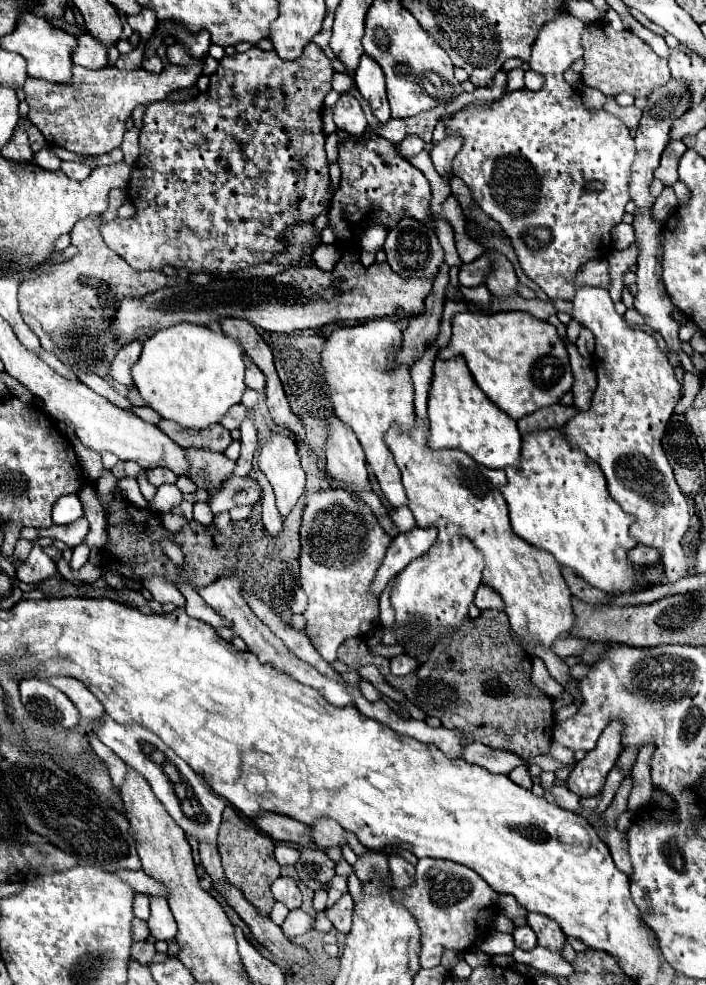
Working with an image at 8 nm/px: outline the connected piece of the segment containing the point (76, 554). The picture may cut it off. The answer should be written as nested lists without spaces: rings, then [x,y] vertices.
[[[81,544],[75,547],[72,553],[72,559],[74,559],[74,561],[70,561],[70,567],[72,567],[74,571],[78,571],[78,569],[88,561],[89,554],[90,548],[87,545]]]

